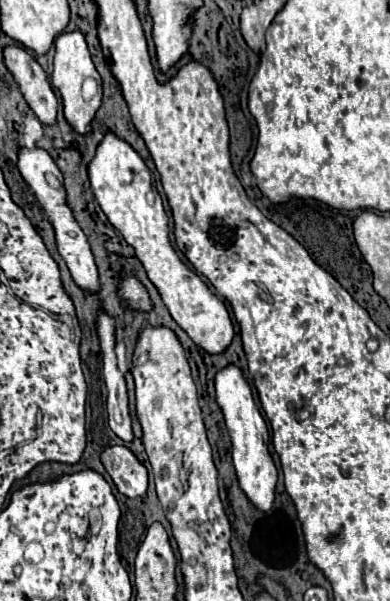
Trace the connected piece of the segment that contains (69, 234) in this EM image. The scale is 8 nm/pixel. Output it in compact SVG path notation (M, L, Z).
M20 147L18 151L18 169L22 179L32 187L32 191L36 193L40 205L44 207L46 217L52 221L54 231L56 231L56 245L58 245L58 253L60 257L66 261L74 283L86 291L86 293L98 293L100 291L100 283L98 283L98 269L94 265L94 257L90 251L90 245L86 241L86 235L82 233L82 229L78 227L70 207L64 203L66 201L66 191L64 191L64 183L62 183L62 173L56 167L54 159L48 155L48 151L44 151L42 147Z

